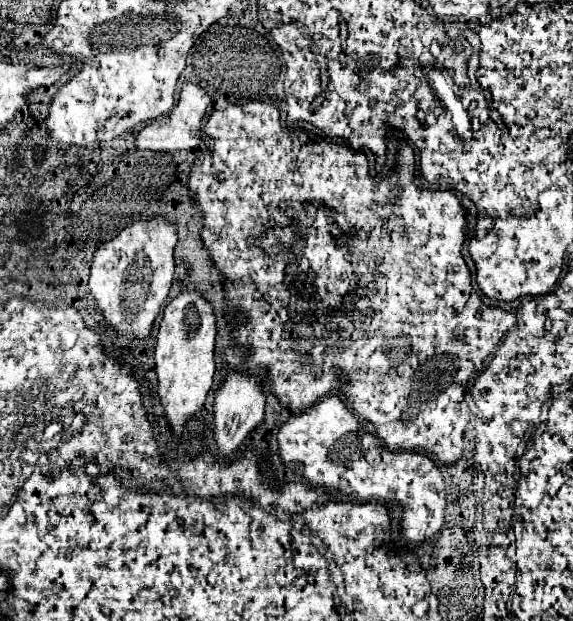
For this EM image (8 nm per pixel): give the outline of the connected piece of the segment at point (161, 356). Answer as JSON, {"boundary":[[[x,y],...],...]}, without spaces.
{"boundary":[[[197,291],[179,293],[165,307],[163,319],[161,319],[161,325],[159,325],[157,343],[155,343],[155,369],[157,369],[157,377],[159,377],[159,397],[161,397],[163,409],[165,409],[167,419],[169,419],[175,433],[183,431],[185,421],[201,409],[201,405],[205,403],[207,391],[211,389],[213,373],[215,373],[215,361],[213,361],[215,337],[217,337],[217,319],[215,319],[213,305],[207,299],[203,299]]]}

